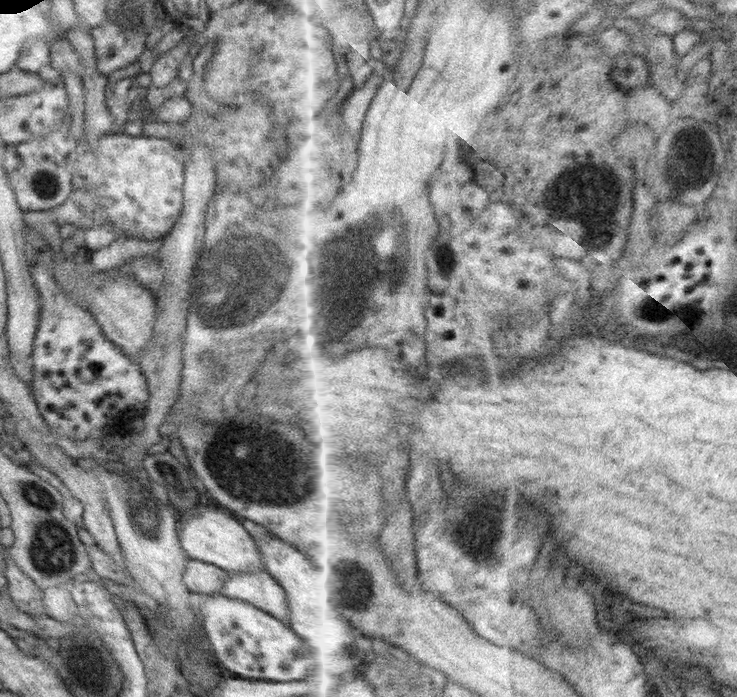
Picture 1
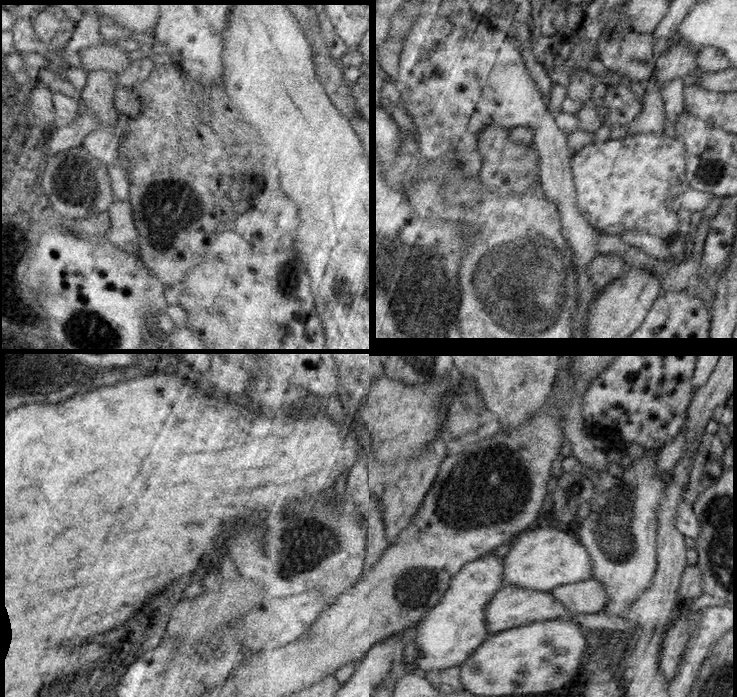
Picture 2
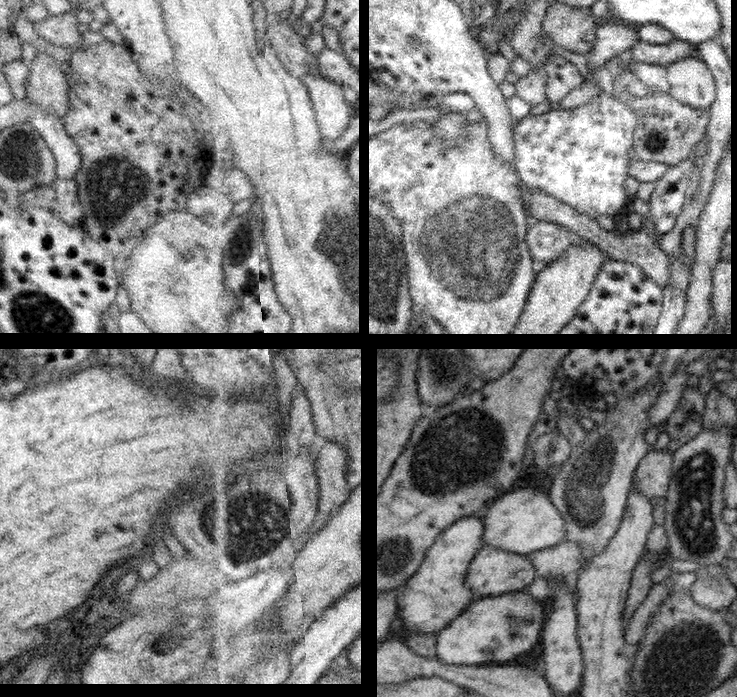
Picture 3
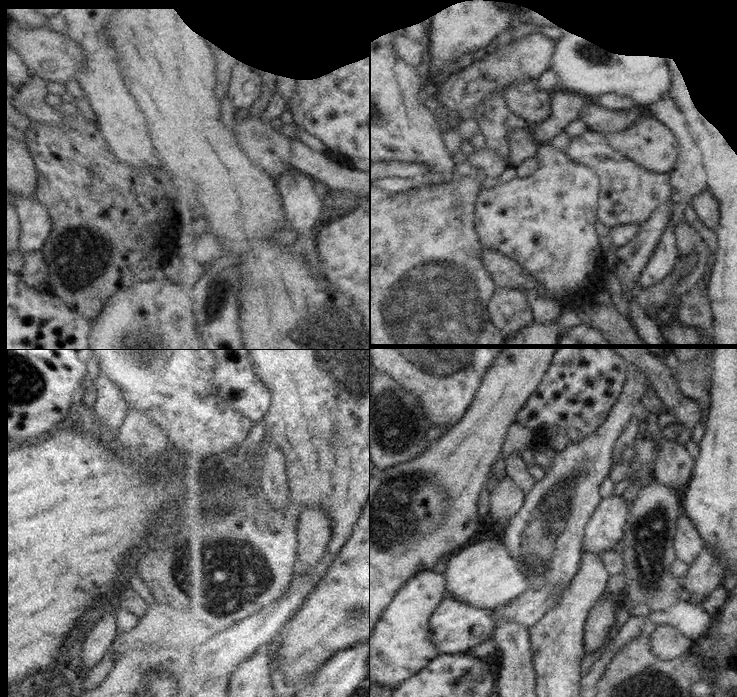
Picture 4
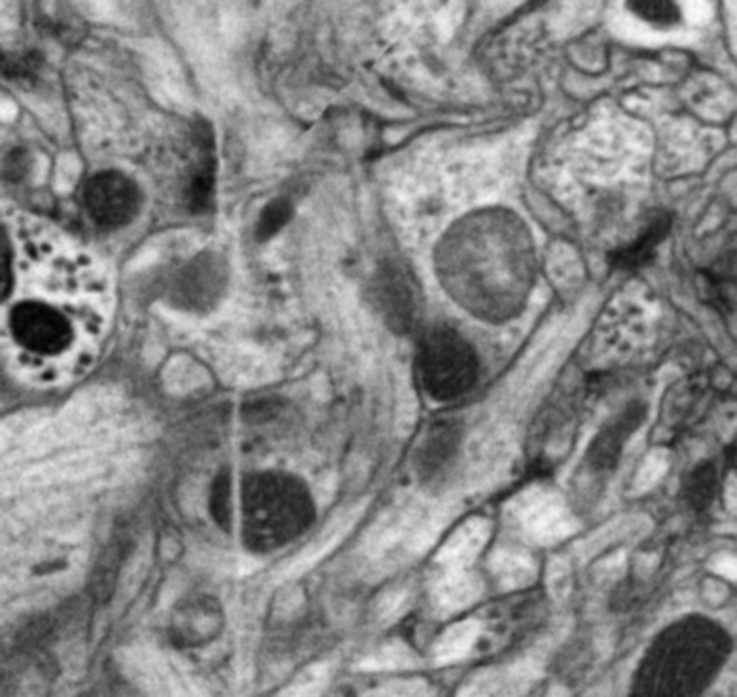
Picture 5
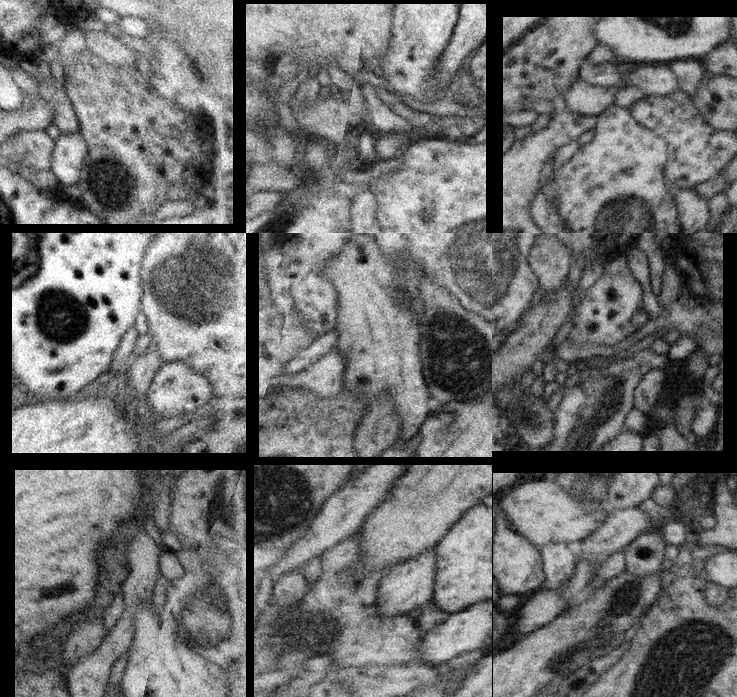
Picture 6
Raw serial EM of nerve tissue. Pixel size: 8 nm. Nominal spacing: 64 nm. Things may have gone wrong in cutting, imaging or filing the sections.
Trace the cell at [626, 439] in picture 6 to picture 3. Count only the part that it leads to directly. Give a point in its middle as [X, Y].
[651, 479]

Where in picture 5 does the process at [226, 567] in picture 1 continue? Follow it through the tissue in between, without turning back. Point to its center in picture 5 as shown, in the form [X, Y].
[539, 515]

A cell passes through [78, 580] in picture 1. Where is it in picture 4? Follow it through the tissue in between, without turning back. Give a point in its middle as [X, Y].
[670, 643]

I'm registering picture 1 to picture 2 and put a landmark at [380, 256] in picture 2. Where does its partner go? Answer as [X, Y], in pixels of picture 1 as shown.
[366, 250]

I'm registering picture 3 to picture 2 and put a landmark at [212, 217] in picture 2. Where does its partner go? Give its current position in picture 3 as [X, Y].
[160, 195]

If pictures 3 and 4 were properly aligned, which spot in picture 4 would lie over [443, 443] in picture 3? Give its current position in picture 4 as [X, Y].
[395, 503]

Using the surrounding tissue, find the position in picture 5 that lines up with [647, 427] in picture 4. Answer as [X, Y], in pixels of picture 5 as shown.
[697, 377]

